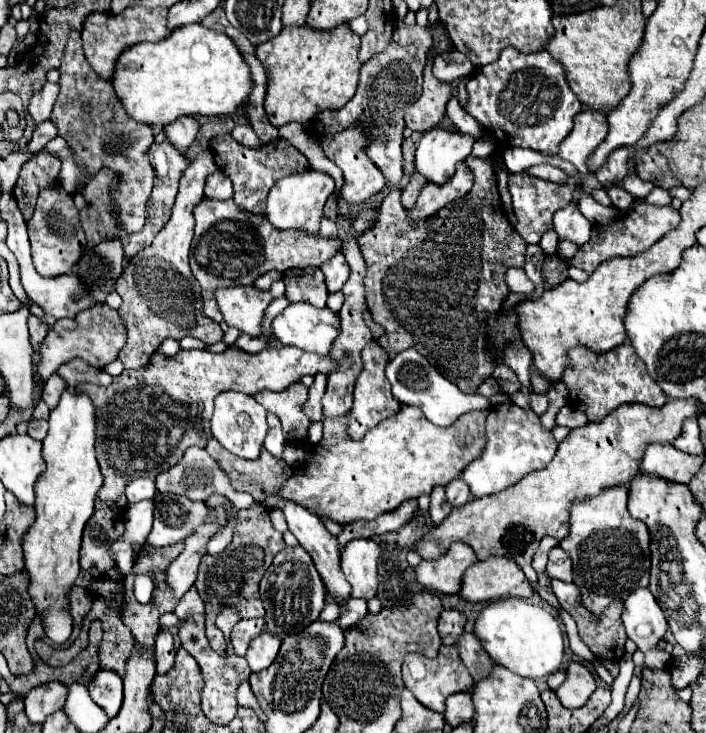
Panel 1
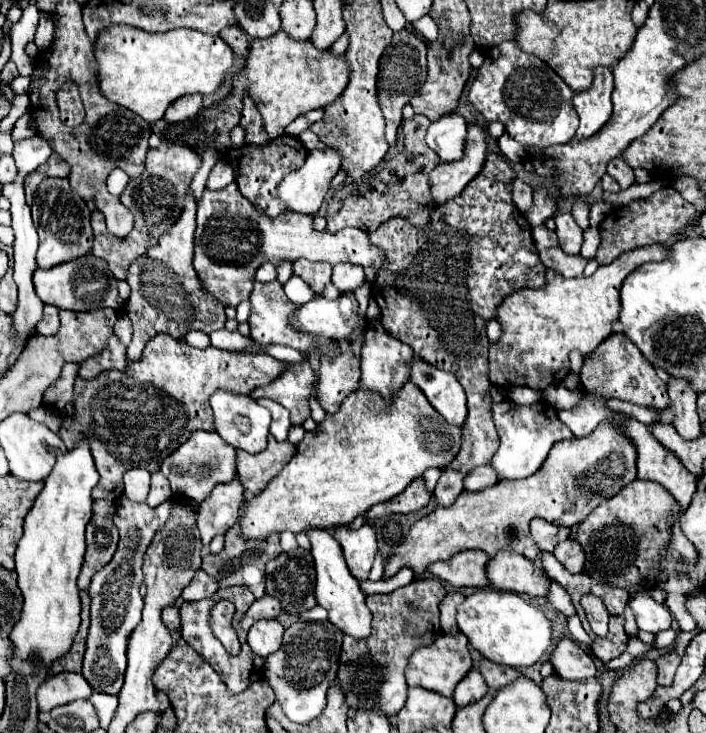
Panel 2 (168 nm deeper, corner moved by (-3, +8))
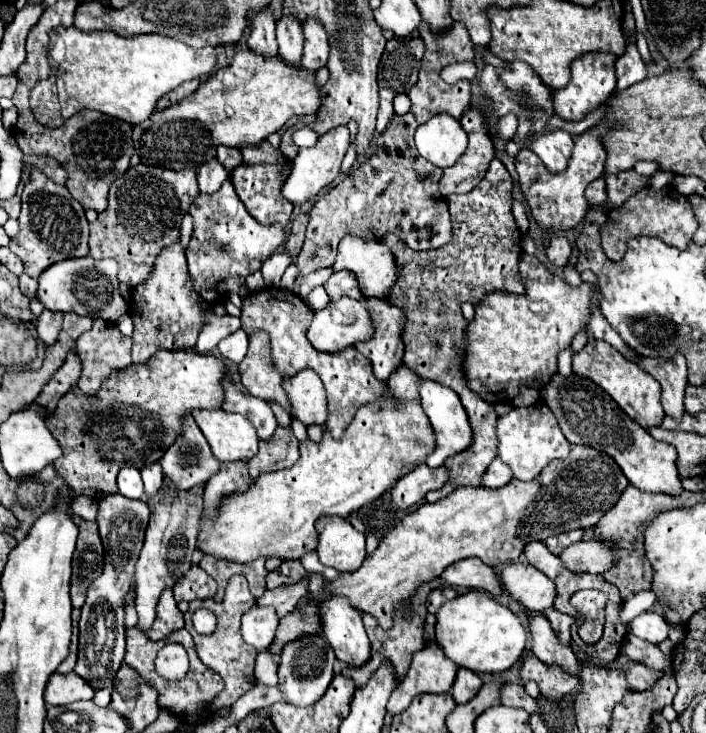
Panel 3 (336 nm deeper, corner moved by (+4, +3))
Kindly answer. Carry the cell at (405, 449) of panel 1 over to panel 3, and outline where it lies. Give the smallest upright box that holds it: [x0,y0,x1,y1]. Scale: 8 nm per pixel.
[199,365,435,563]

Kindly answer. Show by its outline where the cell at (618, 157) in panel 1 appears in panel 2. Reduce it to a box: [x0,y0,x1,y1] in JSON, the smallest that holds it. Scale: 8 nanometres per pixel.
[608,158,636,190]

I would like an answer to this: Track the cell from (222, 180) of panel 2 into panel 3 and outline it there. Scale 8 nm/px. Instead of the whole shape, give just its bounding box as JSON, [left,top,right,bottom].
[197,159,229,193]

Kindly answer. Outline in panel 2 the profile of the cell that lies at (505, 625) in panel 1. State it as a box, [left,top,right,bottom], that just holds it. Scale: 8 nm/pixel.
[456,590,552,668]

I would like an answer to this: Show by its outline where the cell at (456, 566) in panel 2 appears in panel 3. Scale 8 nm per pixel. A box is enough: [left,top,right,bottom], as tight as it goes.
[441,557,501,595]

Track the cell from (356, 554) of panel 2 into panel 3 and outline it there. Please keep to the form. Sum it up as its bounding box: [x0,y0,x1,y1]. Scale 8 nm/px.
[317,517,365,573]

